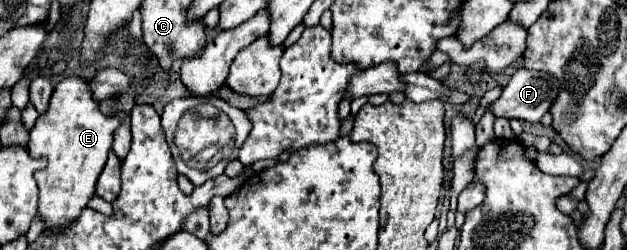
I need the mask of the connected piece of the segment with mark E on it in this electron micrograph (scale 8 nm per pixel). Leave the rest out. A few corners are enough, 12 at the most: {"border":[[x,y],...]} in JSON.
{"border":[[69,77],[29,133],[43,233],[77,221],[121,121]]}

